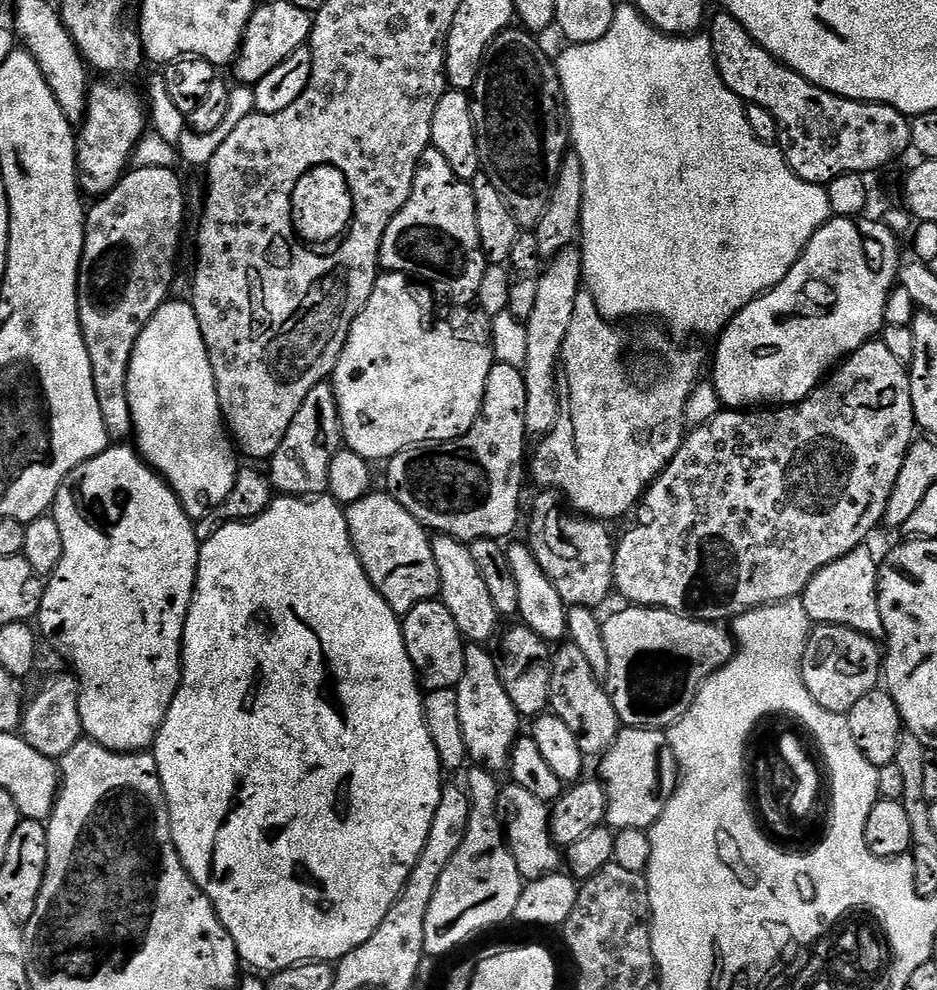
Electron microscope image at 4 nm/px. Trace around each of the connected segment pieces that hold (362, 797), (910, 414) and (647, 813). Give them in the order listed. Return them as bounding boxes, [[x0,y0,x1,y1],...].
[[154,495,442,974],[612,338,917,622],[598,727,678,829]]

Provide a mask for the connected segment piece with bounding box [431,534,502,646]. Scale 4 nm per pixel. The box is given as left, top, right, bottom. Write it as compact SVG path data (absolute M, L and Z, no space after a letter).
M439 534L433 535L431 542L434 562L438 562L440 575L439 599L446 606L446 610L450 610L450 618L454 618L461 636L465 641L481 646L487 645L487 640L495 641L498 636L496 623L501 623L502 618L490 598L486 581L482 579L482 573L478 571L478 566L474 562L471 547L465 541Z

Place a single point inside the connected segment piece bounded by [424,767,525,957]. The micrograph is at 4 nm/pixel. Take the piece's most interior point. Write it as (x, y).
(480, 887)

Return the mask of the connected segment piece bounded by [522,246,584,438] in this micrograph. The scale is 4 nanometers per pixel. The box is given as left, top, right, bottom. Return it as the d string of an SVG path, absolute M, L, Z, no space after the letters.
M579 247L563 248L543 265L534 310L526 322L526 358L524 359L524 381L526 382L526 410L524 426L536 438L551 432L558 422L560 394L556 390L558 365L562 342L570 330L570 318L574 314L574 302L582 290L584 254Z

